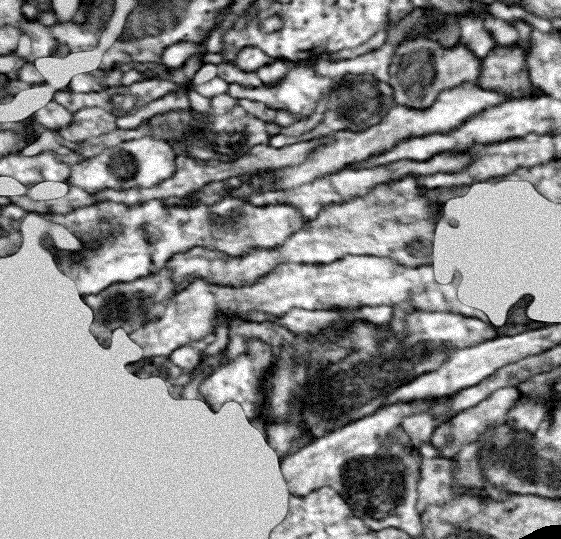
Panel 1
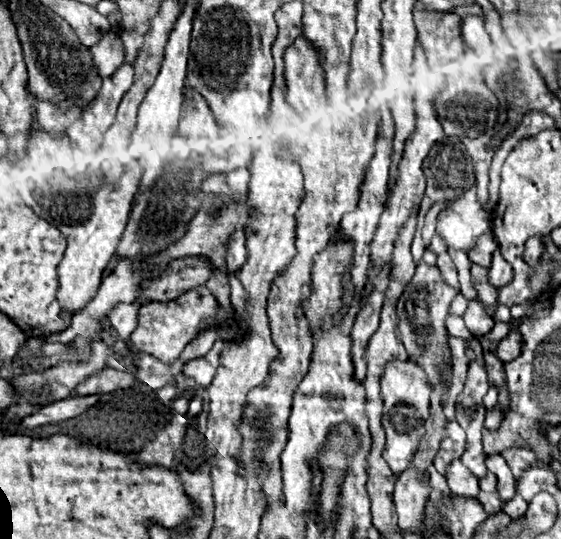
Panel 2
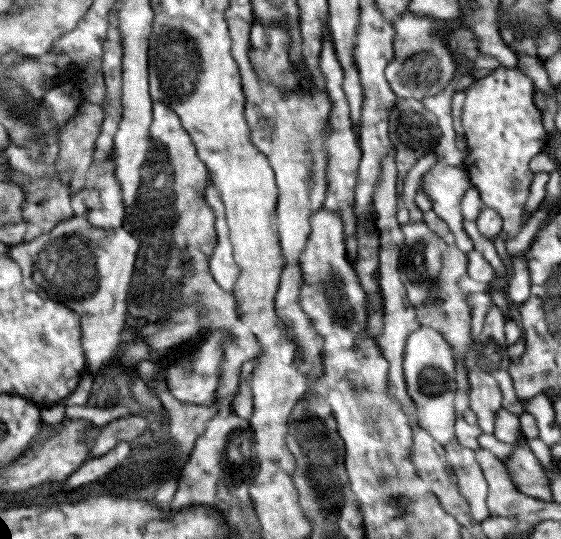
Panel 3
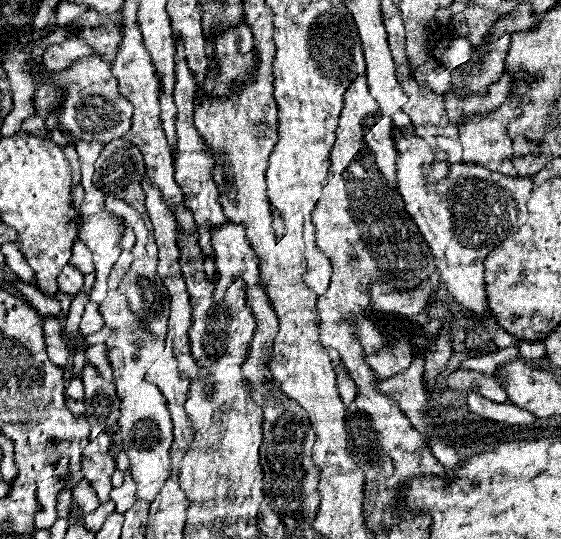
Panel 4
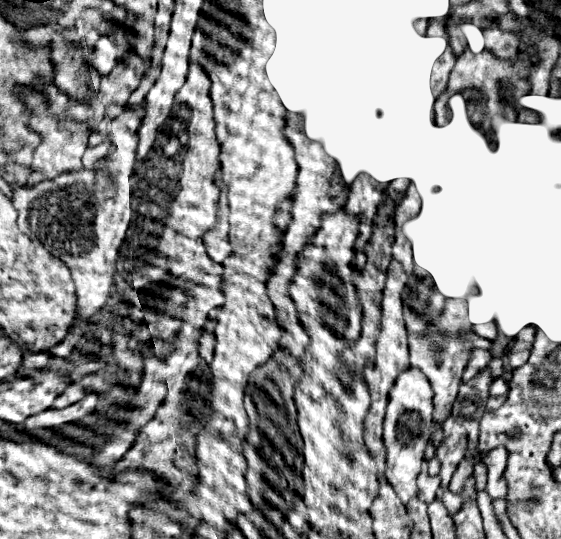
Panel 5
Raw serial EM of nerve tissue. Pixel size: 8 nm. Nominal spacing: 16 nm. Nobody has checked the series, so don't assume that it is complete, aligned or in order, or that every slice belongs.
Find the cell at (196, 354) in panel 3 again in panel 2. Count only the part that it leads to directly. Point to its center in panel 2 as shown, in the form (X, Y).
(165, 329)

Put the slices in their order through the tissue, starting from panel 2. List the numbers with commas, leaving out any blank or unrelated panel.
2, 1, 3, 4, 5

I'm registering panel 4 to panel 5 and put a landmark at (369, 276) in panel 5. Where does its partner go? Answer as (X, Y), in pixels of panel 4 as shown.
(201, 283)

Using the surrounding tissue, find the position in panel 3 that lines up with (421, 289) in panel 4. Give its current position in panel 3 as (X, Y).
(145, 326)

